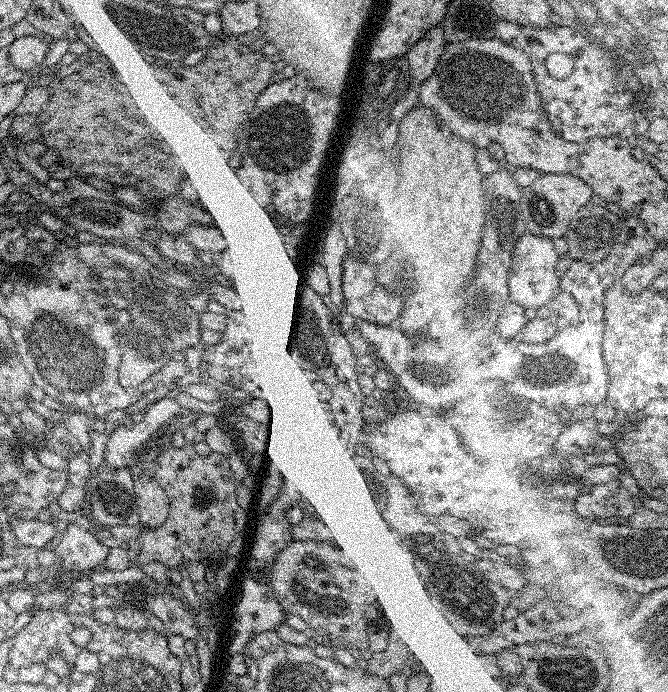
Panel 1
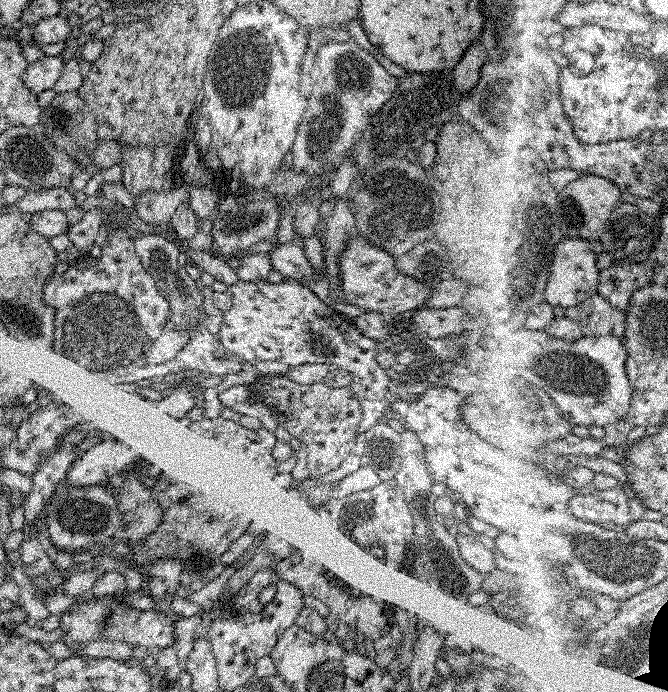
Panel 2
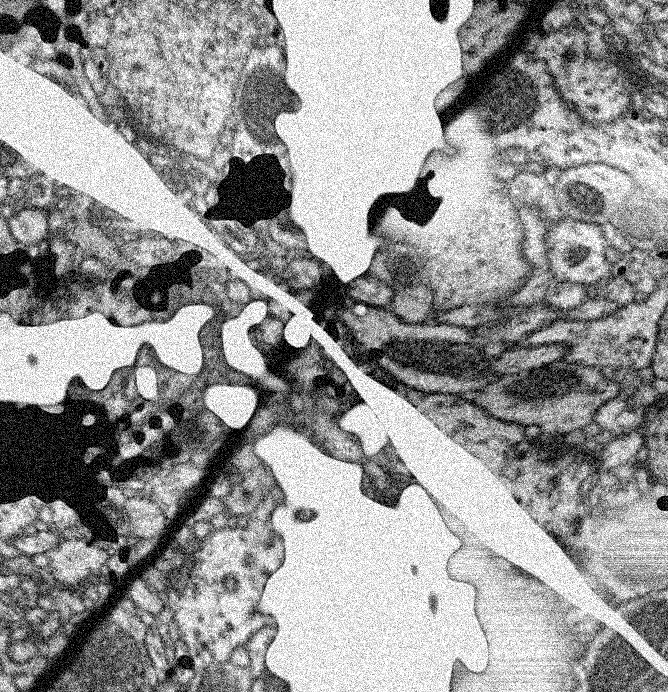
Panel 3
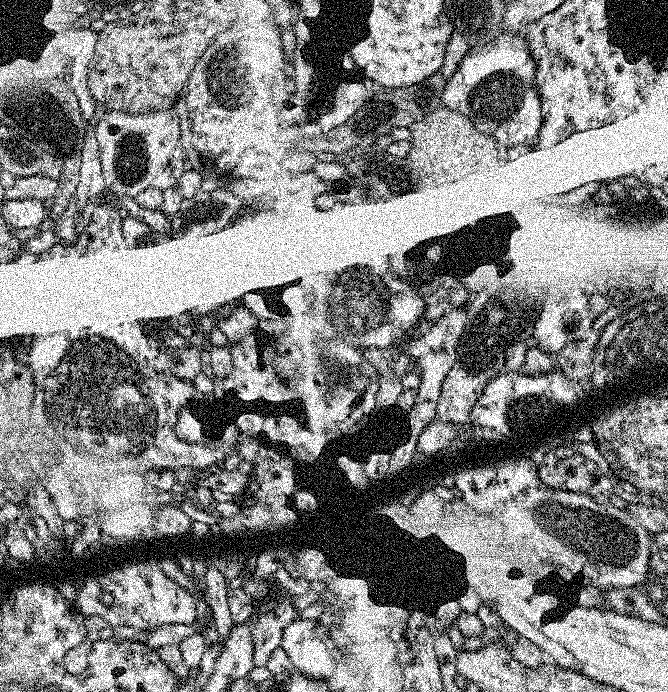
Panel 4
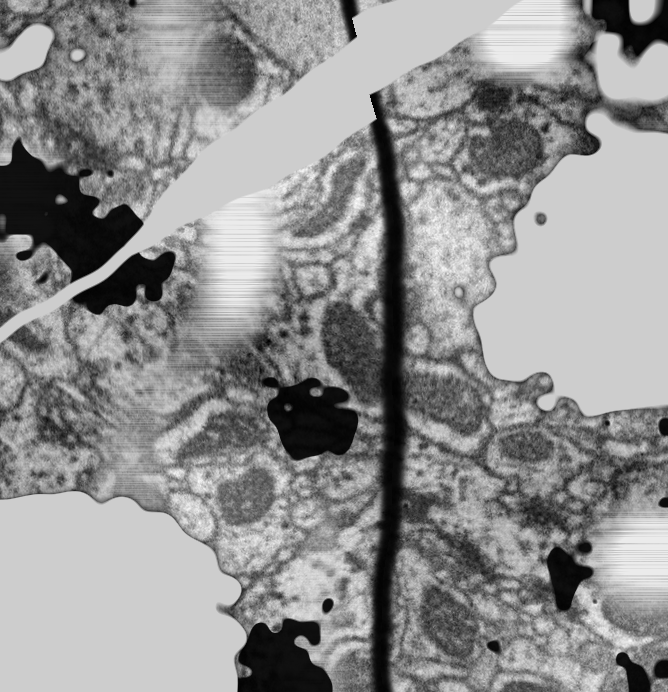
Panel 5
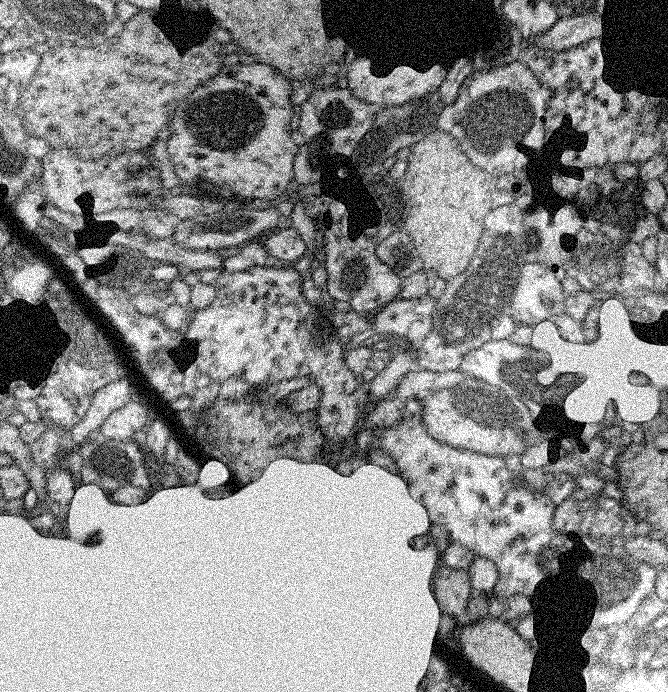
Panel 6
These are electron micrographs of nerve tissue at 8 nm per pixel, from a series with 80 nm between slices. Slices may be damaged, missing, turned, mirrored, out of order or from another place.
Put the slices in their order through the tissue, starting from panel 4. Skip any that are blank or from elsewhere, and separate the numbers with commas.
4, 6, 2, 1, 3, 5

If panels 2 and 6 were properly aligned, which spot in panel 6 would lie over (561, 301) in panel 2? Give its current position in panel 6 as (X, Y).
(526, 318)

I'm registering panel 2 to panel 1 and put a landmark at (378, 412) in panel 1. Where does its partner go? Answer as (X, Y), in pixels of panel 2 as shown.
(398, 384)

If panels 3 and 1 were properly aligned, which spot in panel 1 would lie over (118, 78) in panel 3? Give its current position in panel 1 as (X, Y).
(44, 140)

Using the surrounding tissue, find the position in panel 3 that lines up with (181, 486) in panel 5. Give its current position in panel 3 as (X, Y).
(138, 494)

